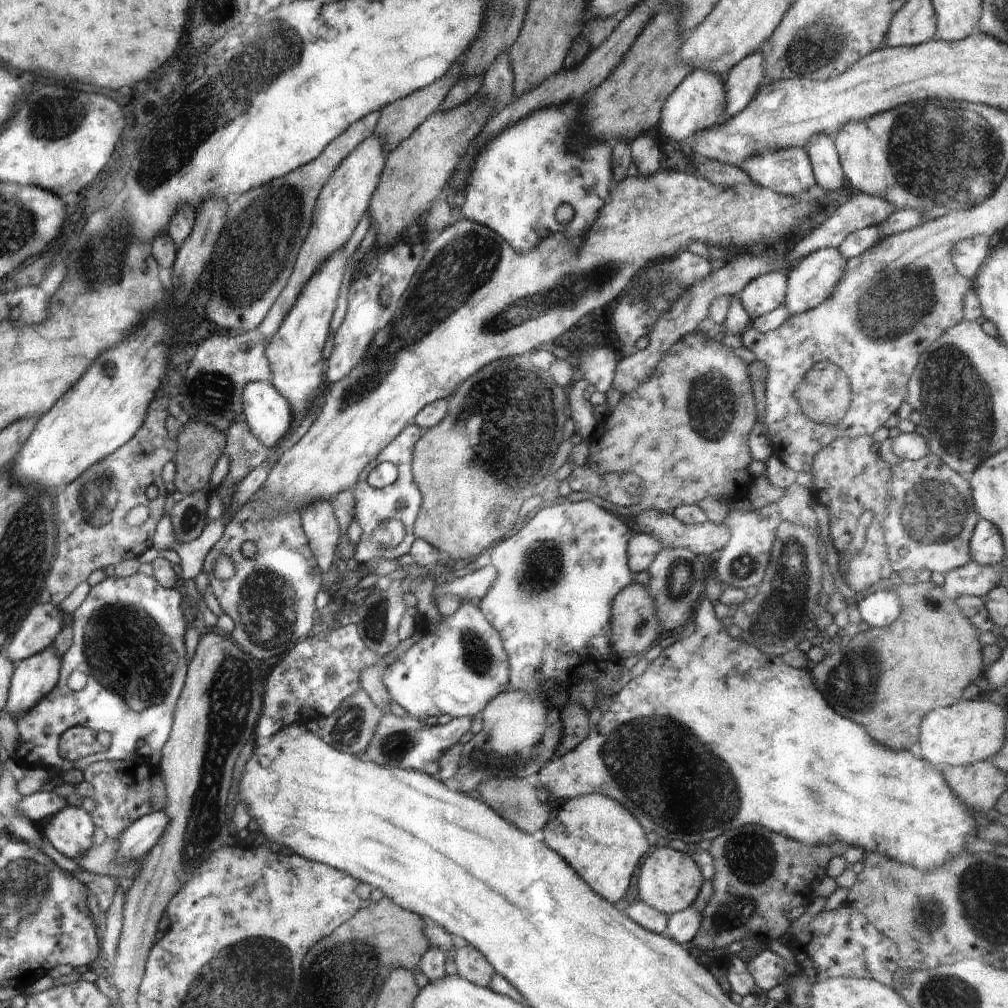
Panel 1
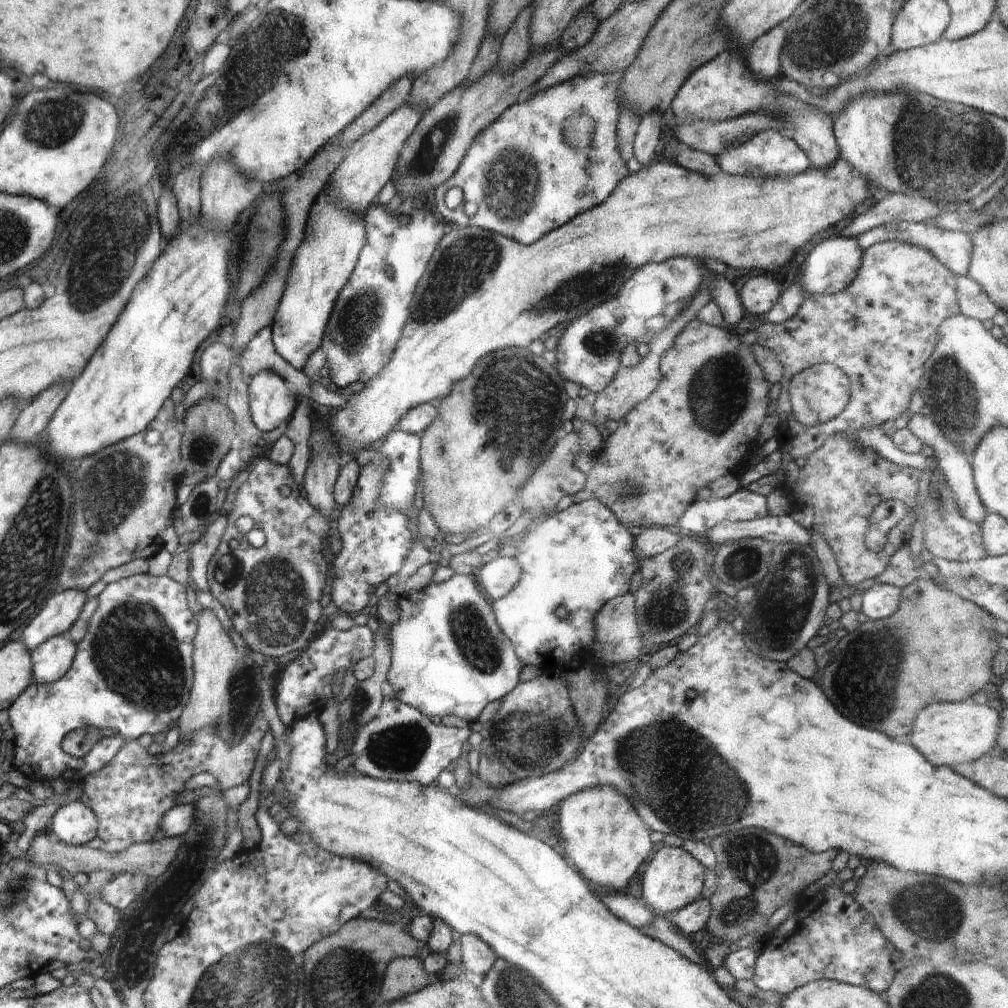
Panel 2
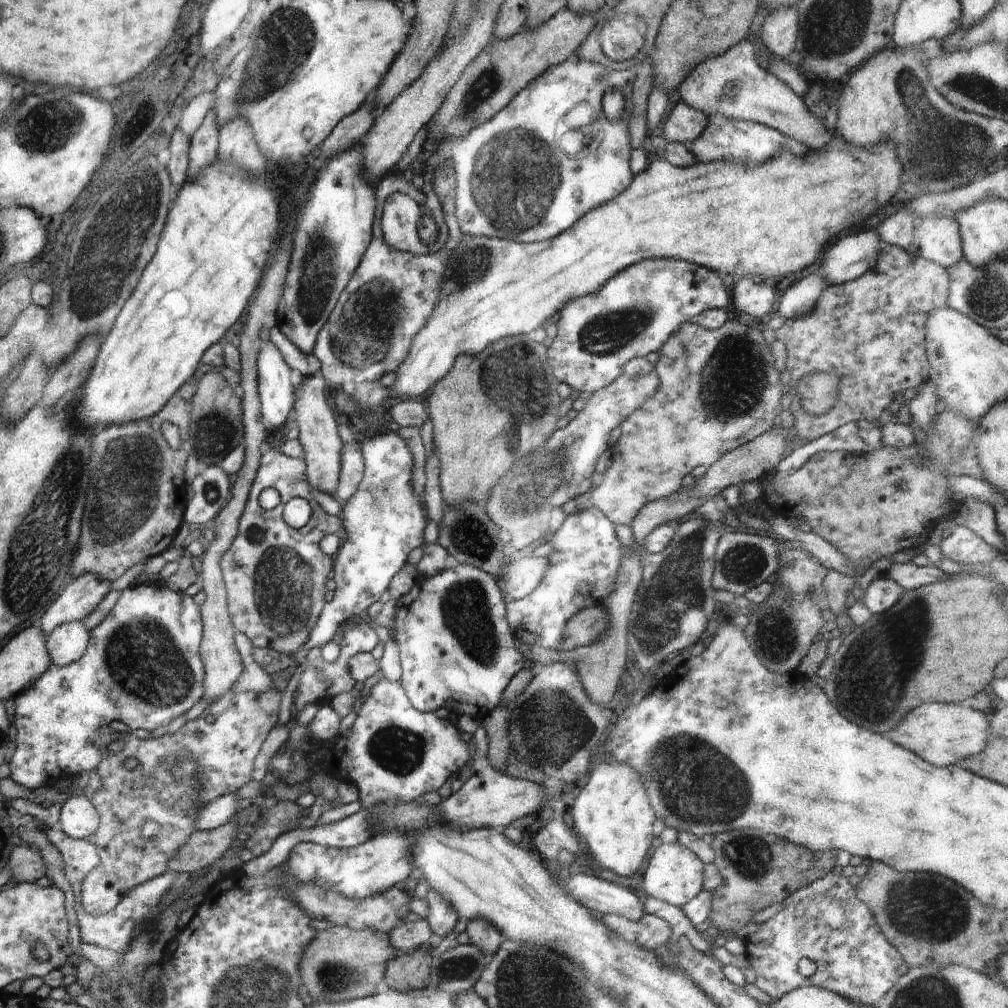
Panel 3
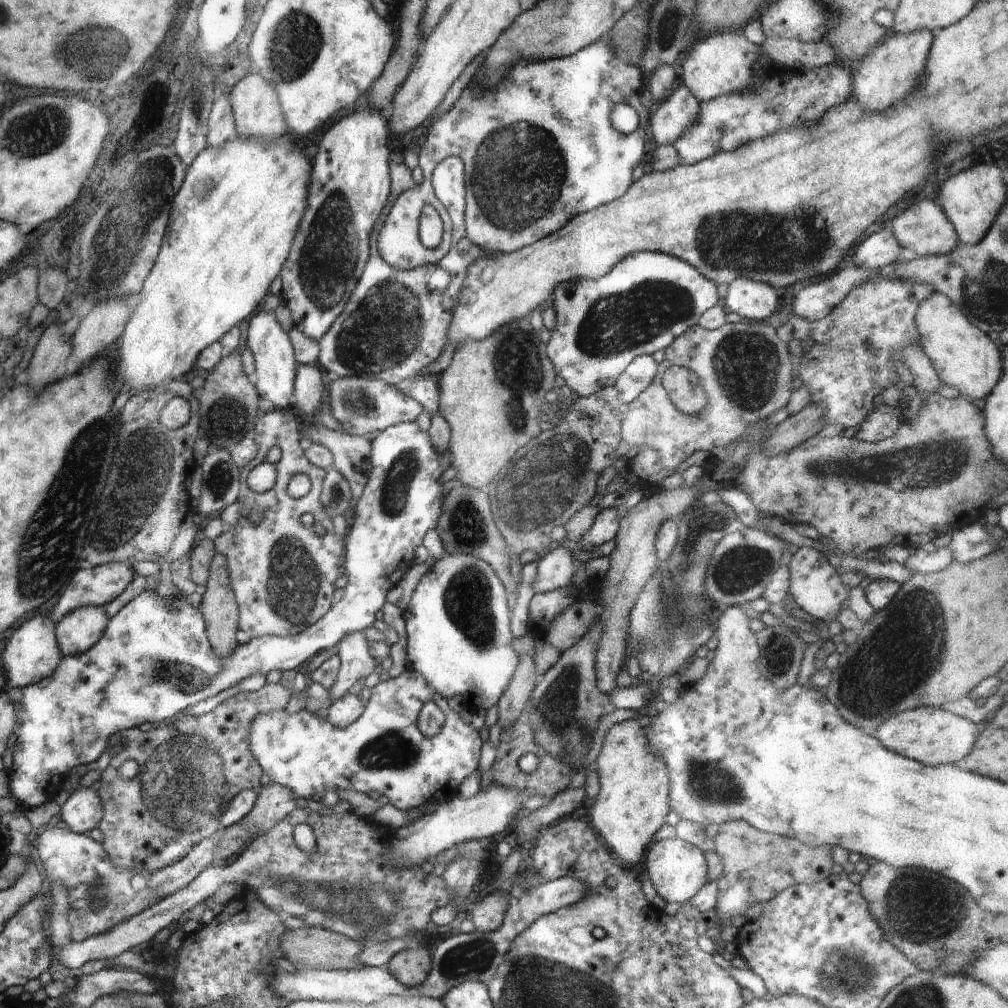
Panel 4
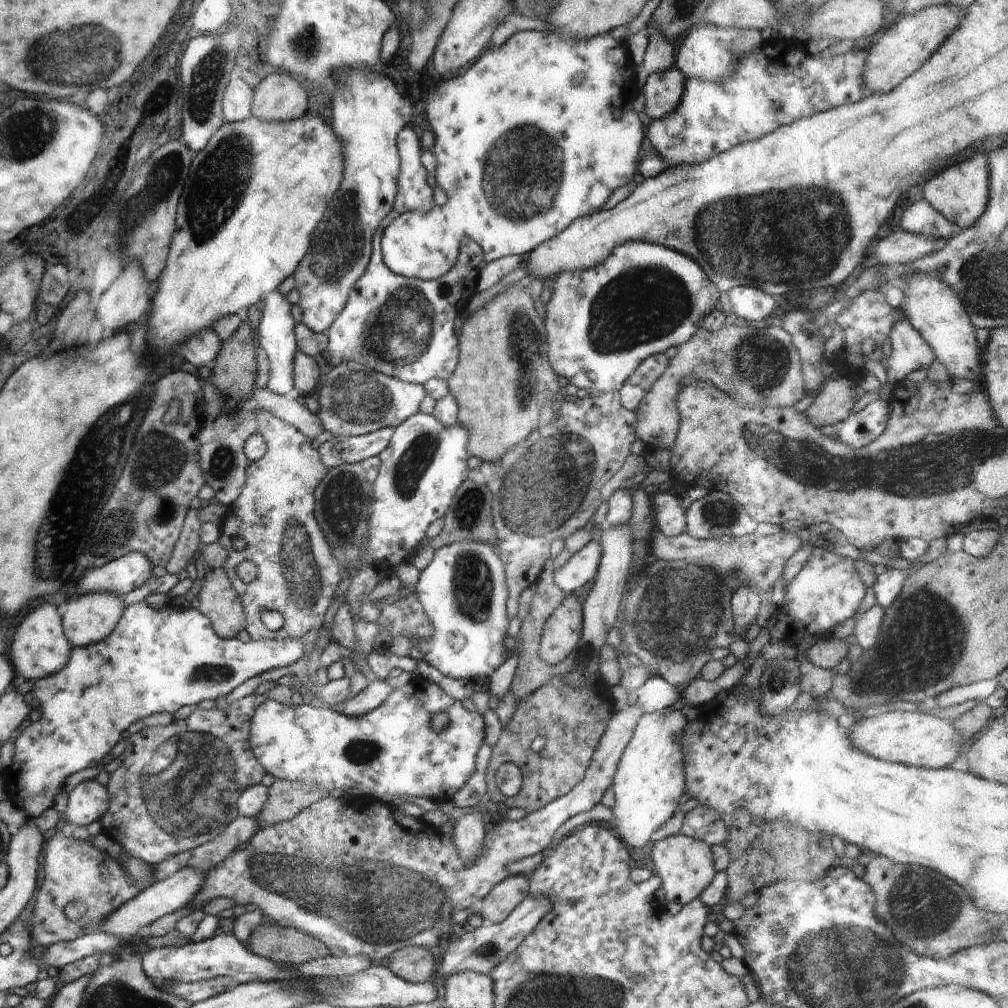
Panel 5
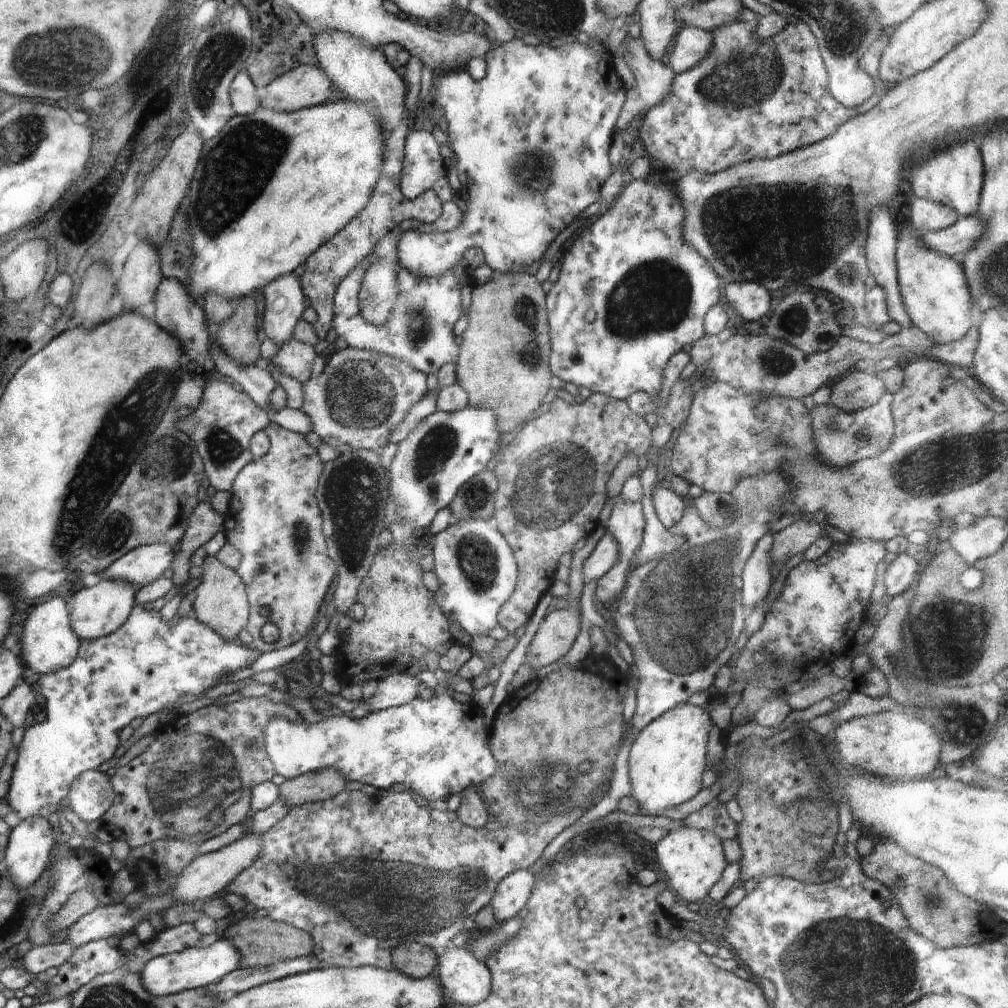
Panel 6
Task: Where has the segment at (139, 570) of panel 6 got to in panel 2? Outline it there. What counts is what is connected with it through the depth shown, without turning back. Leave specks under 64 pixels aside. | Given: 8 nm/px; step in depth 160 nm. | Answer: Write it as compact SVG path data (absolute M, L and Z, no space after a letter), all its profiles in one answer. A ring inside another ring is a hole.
M68 589L57 592L18 637L28 646L30 652L49 638L66 634L80 618L86 602L86 591Z

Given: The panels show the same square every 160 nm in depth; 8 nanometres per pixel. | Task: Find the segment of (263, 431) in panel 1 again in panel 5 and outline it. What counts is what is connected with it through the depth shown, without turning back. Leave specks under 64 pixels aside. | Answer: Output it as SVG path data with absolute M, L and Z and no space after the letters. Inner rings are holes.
M279 288L269 292L264 298L264 310L260 319L256 342L264 349L270 362L269 381L267 387L279 395L290 395L293 388L293 378L291 375L291 360L297 348L295 341L295 322L292 317L292 306L288 293Z

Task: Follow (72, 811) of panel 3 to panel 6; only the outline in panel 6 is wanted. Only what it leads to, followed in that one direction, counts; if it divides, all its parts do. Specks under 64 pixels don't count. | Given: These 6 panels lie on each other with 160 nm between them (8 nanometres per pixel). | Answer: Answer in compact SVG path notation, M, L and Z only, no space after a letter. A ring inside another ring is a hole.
M92 769L80 773L71 786L69 808L84 822L100 819L115 800L113 776L108 770Z

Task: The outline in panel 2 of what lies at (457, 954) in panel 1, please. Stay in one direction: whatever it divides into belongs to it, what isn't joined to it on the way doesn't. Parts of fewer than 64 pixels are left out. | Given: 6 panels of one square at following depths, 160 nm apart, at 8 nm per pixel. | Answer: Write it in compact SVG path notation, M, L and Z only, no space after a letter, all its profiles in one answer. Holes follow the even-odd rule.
M472 933L458 935L461 942L461 962L464 970L484 976L497 959L497 954L482 940Z

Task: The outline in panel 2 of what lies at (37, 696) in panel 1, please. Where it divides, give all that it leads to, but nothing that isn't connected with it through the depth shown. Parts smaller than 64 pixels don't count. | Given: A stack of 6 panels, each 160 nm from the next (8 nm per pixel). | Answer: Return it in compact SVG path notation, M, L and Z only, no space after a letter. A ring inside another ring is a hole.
M69 634L53 636L36 649L30 650L33 660L33 683L58 681L71 668L77 644Z

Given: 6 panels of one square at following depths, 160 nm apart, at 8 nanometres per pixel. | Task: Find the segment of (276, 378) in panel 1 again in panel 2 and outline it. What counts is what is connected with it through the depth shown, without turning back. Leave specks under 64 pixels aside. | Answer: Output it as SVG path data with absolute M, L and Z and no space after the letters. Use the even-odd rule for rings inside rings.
M324 193L317 196L317 201L311 208L304 240L293 256L285 289L274 315L273 323L270 326L276 352L298 370L303 368L308 357L315 350L321 348L328 318L334 310L340 291L350 280L356 262L358 262L360 251L366 244L365 220L362 215L364 215L364 212L360 214L354 209L349 209L348 205L343 205L340 201L337 201L336 197L327 197Z

